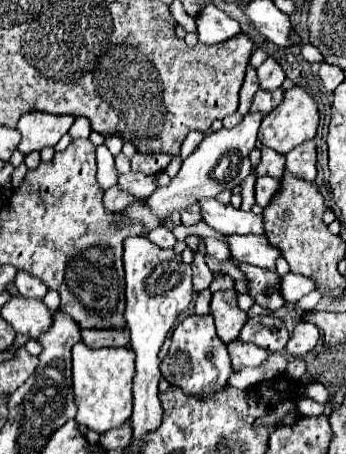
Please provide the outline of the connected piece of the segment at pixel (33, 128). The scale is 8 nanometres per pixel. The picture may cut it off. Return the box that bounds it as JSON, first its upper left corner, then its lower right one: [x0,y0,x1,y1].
[16,112,74,156]

